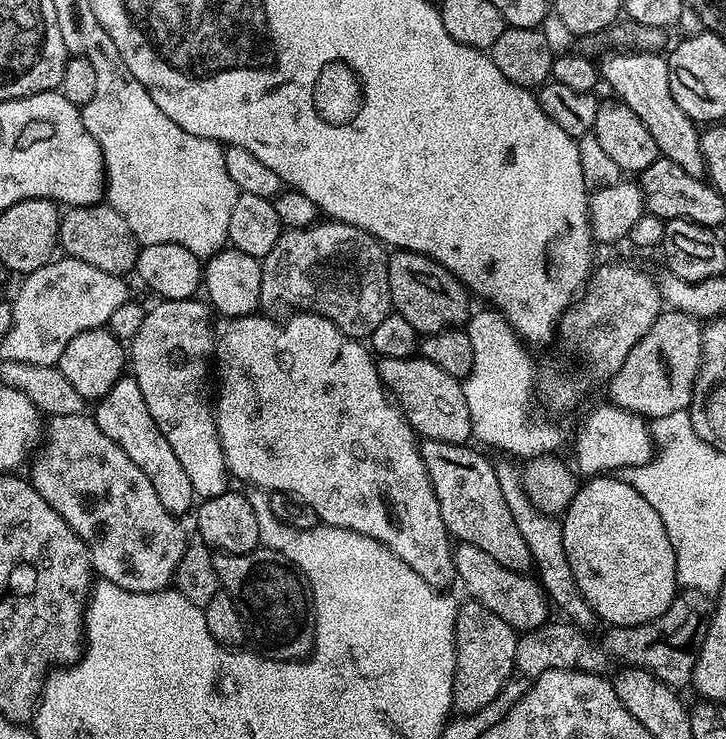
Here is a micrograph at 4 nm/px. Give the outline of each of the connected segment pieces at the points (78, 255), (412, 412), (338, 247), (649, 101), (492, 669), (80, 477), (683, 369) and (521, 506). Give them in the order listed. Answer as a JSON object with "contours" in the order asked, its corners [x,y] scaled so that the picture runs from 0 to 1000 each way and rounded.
{"contours":[[[[147,273],[95,280],[83,295],[81,334],[88,346],[124,355],[124,360],[135,360],[135,365],[146,365],[146,371],[168,375],[175,375],[186,364],[194,337],[185,317],[179,317],[179,306],[174,306],[174,295]]],[[[577,479],[559,484],[525,482],[518,487],[518,499],[545,551],[562,567],[562,575],[573,583],[574,591],[616,601],[645,601],[652,594],[647,549],[642,549],[639,522],[629,510],[614,506],[614,501],[598,495],[598,490]]],[[[466,298],[437,300],[424,309],[387,313],[383,327],[377,327],[375,337],[361,348],[358,410],[365,418],[380,417],[384,411],[404,411],[404,418],[435,422],[449,429],[478,455],[511,456],[512,448],[525,438],[526,430],[532,430],[541,421],[533,375],[534,349],[530,332],[517,325],[510,315],[493,311],[493,306],[471,303]]],[[[848,68],[844,76],[837,76],[824,87],[831,112],[837,112],[842,129],[855,135],[879,160],[884,171],[895,176],[895,183],[906,198],[913,215],[928,219],[928,225],[939,225],[945,235],[968,240],[970,215],[964,202],[964,179],[960,169],[928,138],[928,127],[923,127],[923,100],[920,83],[904,70],[883,70],[880,68]]],[[[640,811],[640,817],[635,816],[628,824],[628,911],[625,912],[625,934],[623,935],[623,957],[629,965],[657,963],[664,961],[697,928],[711,907],[711,869],[713,857],[704,850],[680,825],[669,825],[657,812]]],[[[109,558],[70,564],[59,581],[58,599],[43,628],[41,652],[52,668],[80,690],[102,723],[113,728],[127,755],[131,778],[138,785],[150,785],[157,793],[168,793],[168,798],[180,801],[225,801],[241,786],[245,760],[251,760],[251,750],[262,735],[260,727],[253,727],[253,714],[241,694],[229,690],[219,678],[205,644],[179,625],[158,595],[140,587],[125,562]]],[[[910,421],[901,441],[884,452],[884,457],[862,479],[862,490],[843,513],[836,516],[836,540],[848,551],[873,558],[894,570],[912,566],[917,560],[941,558],[953,544],[953,529],[959,507],[964,499],[970,451],[966,434],[942,422]]],[[[685,621],[682,624],[686,658],[691,658],[691,670],[697,674],[697,685],[702,685],[702,696],[708,696],[708,706],[719,721],[719,728],[725,728],[725,739],[730,739],[733,769],[741,781],[744,794],[749,798],[749,805],[764,821],[767,817],[782,832],[778,835],[795,850],[814,851],[814,844],[822,843],[824,835],[796,798],[796,782],[791,782],[791,771],[785,771],[785,755],[780,755],[780,739],[774,733],[775,708],[764,697],[755,697],[748,690],[738,687],[722,662],[718,635],[715,632],[711,635],[705,629],[709,627],[704,621],[689,621],[694,622]]]]}

